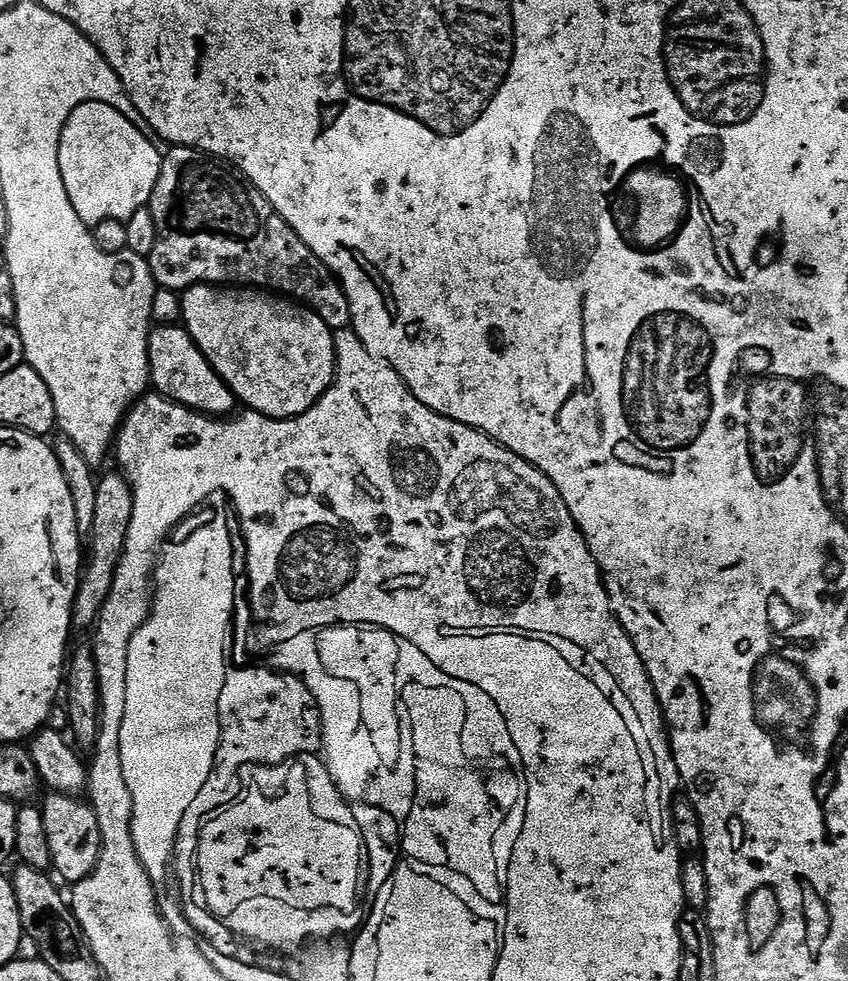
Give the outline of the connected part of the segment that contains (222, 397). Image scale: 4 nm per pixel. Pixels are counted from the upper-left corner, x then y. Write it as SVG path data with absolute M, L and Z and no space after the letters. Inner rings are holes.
M156 326L153 327L149 337L148 337L148 370L150 373L150 384L153 389L159 395L169 399L174 400L176 403L181 404L182 406L186 406L187 408L192 408L196 412L201 413L206 416L211 416L213 418L224 418L229 415L233 411L232 407L237 407L238 401L236 399L236 395L232 393L230 390L230 386L227 382L224 381L223 378L218 375L218 373L214 370L214 366L210 366L210 362L206 357L202 354L202 350L198 345L194 342L194 338L189 334L188 329L183 326Z

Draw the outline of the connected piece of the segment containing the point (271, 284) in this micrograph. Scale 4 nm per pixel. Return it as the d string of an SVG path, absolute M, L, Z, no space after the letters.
M172 146L167 150L169 152L163 153L162 170L150 201L154 226L158 226L158 242L154 242L154 250L146 257L159 287L178 293L196 284L259 288L304 305L318 314L330 329L351 325L350 302L340 281L245 176L241 176L235 167L217 162L195 148Z

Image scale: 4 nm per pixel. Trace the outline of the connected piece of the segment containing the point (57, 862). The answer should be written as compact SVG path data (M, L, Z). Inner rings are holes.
M52 794L49 797L49 800L42 804L42 811L46 822L46 838L50 841L52 868L61 881L84 880L99 865L100 847L104 844L104 834L96 809L91 803L84 801L83 804L80 796Z

